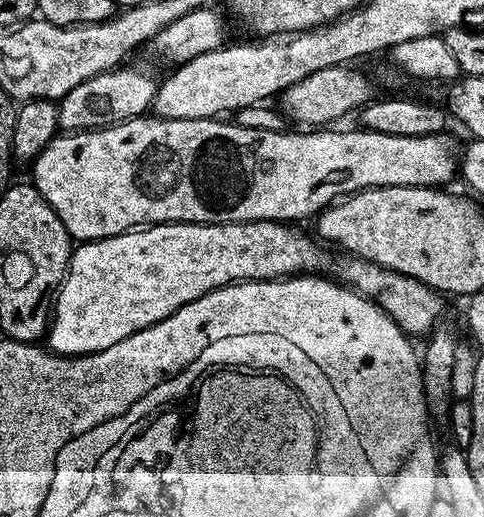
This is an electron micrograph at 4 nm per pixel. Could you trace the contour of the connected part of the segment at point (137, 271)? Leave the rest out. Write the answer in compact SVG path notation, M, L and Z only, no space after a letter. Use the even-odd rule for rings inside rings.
M255 219L252 223L159 223L124 231L122 235L113 235L110 239L82 242L72 248L65 280L56 288L55 298L51 303L51 318L47 328L48 350L55 355L99 353L103 349L111 349L111 345L119 345L123 337L131 337L171 317L171 313L175 313L183 305L220 287L228 287L238 281L296 277L302 273L328 277L353 288L387 312L399 325L399 329L410 337L425 337L432 332L440 320L437 318L441 315L442 299L432 287L398 271L375 265L362 259L360 255L334 253L312 234L309 236L297 227L300 226L271 219Z

